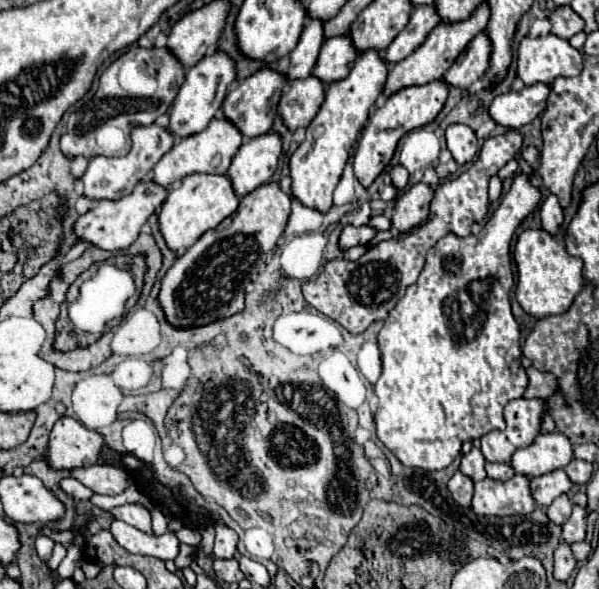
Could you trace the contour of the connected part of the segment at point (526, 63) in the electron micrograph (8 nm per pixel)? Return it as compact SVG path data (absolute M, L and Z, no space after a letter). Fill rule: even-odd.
M545 35L545 37L523 37L519 49L517 49L517 77L529 87L535 83L551 83L555 77L575 77L583 69L583 55L569 45L567 39L561 39L557 35Z

